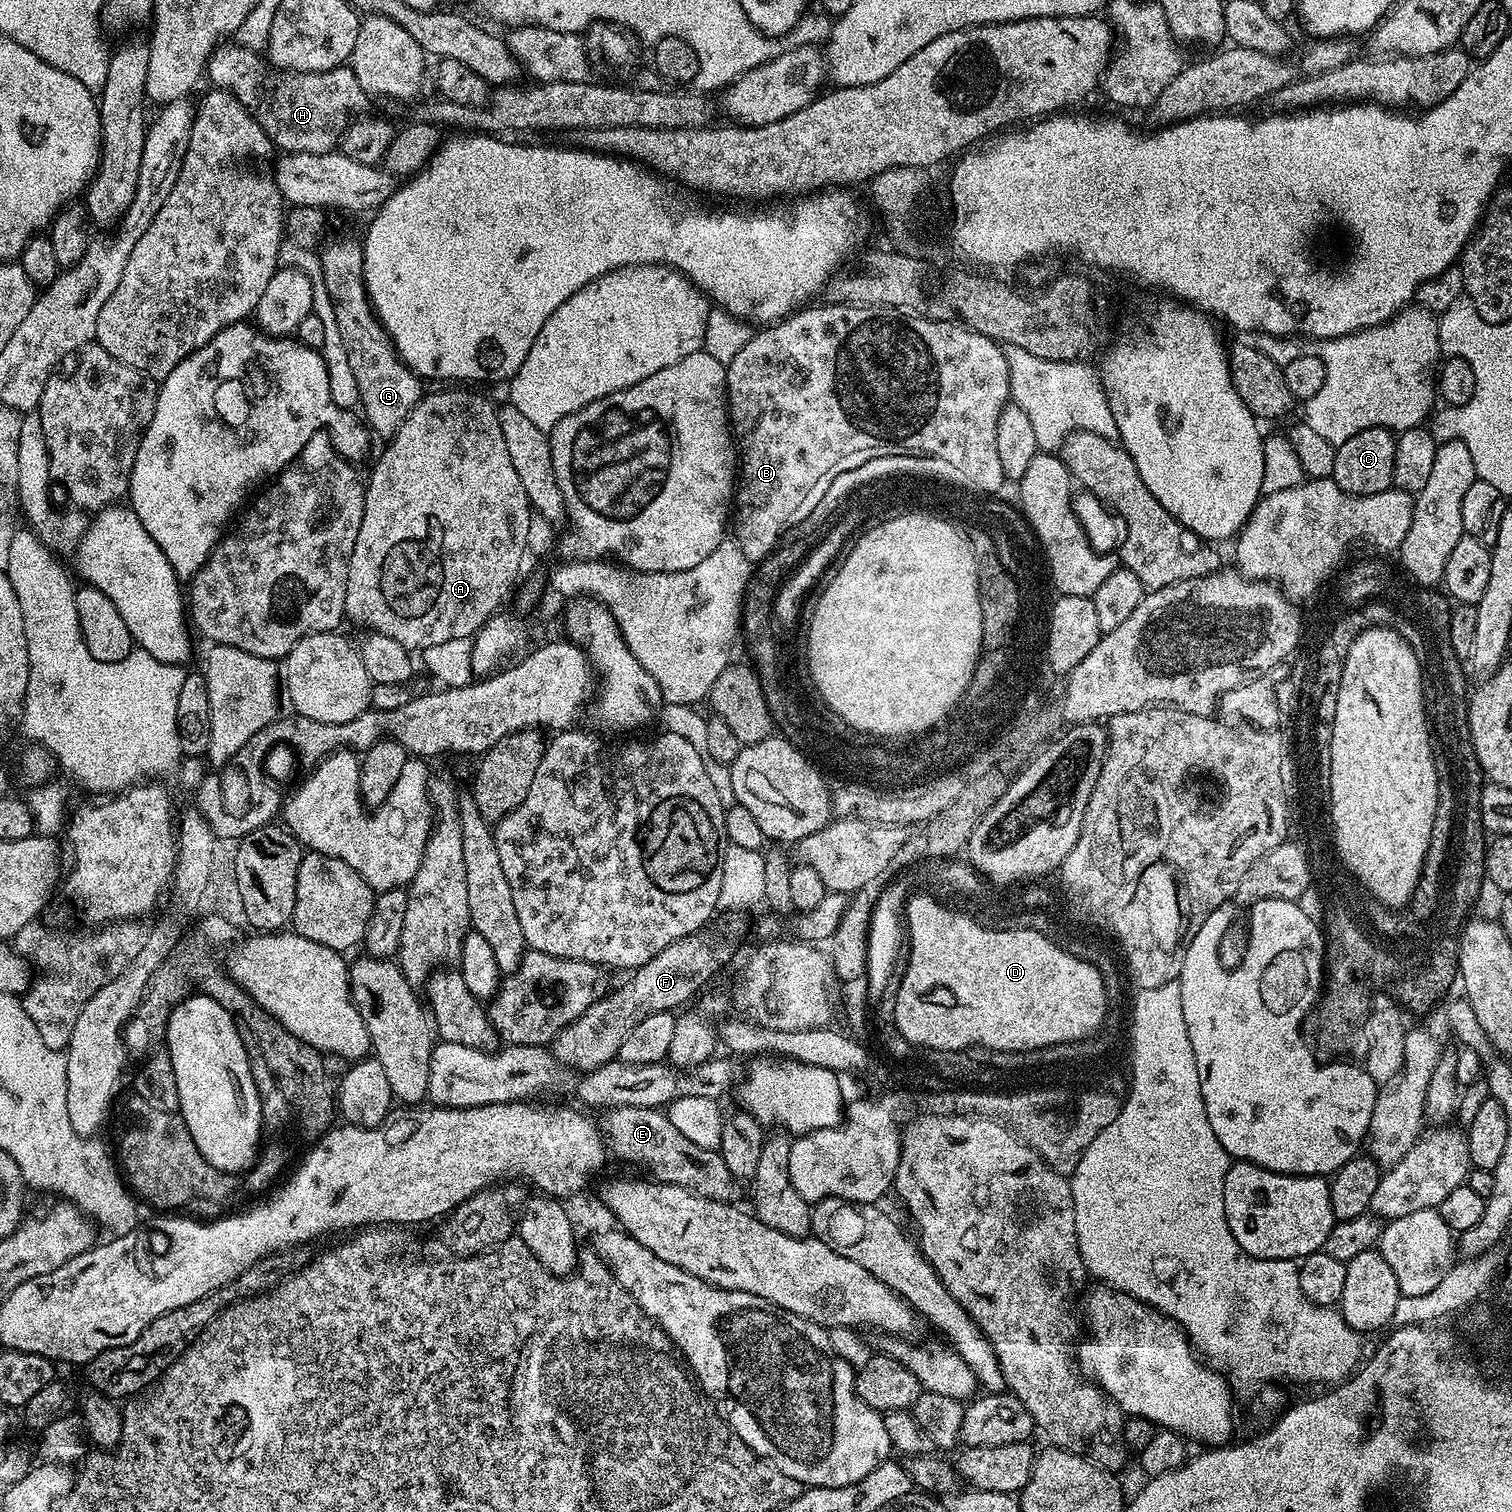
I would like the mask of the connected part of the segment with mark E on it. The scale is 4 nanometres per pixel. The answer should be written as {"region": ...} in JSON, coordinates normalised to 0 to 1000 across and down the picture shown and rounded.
{"region":[[[411,731],[401,733],[397,738],[399,739],[396,739],[396,745],[401,761],[421,772],[427,772],[432,781],[451,784],[460,791],[478,796],[484,796],[489,792],[490,781],[483,776],[476,761],[459,758],[459,755],[446,747],[443,739],[437,733]]]}

